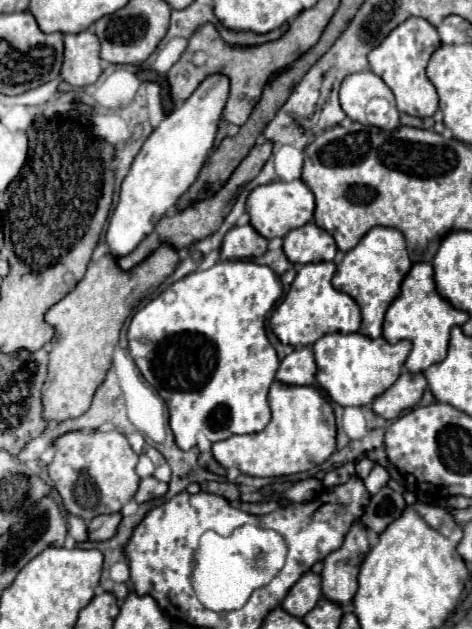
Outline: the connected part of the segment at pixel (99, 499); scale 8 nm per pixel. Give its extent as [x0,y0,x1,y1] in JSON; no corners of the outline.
[48,430,140,520]

